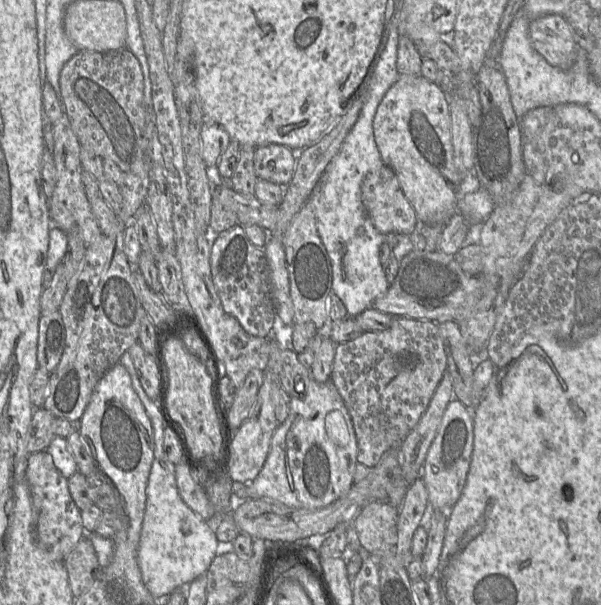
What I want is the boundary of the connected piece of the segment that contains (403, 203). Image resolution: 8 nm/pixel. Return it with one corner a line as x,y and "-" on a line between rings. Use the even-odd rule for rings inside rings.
383,163
365,176
361,184
361,198
374,227
380,233
409,236
414,231
417,222
415,211
404,196
397,175
386,164

